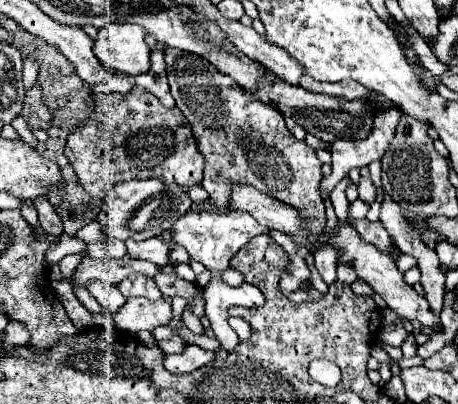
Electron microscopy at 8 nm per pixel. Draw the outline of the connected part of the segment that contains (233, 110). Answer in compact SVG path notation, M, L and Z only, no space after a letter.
M166 48L164 60L170 94L176 100L176 108L180 108L180 112L190 122L200 154L206 160L202 188L210 194L210 202L220 210L228 210L232 184L250 184L256 190L294 206L300 214L304 212L306 220L310 220L308 228L312 230L308 246L300 246L286 234L280 234L280 238L276 238L276 242L286 250L290 259L281 275L280 290L292 302L322 298L318 290L300 290L302 284L310 280L306 256L312 254L312 244L326 226L324 202L318 190L322 180L322 162L318 160L316 150L292 136L280 112L276 112L270 104L260 102L256 96L248 92L244 94L244 90L230 76L220 74L212 64L208 64L208 60L196 54L180 52L178 48Z

